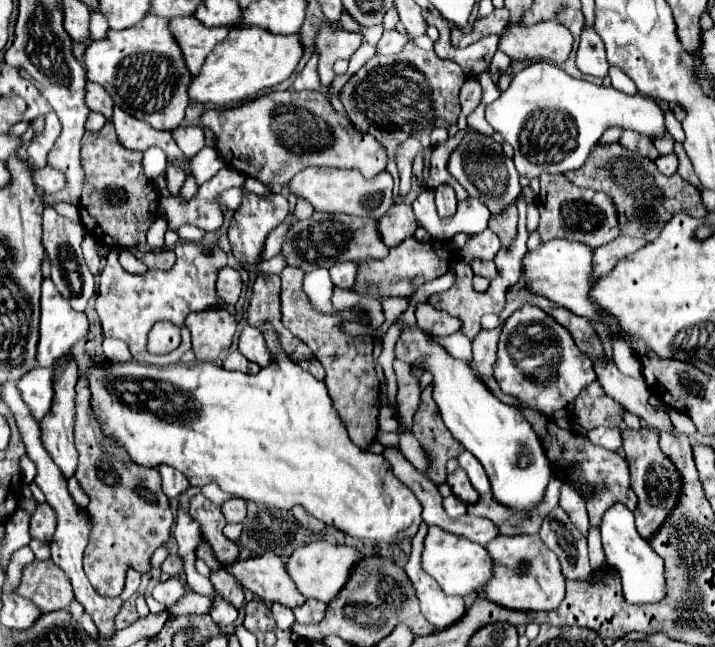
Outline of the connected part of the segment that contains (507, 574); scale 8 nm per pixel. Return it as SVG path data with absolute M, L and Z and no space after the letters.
M499 535L487 551L495 559L495 571L485 587L487 599L503 607L521 611L551 611L565 597L565 577L557 555L539 539L539 535Z

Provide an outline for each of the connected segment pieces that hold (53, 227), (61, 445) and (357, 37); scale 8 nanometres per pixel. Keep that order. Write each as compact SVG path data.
M45 207L43 211L43 247L51 257L51 279L55 287L79 309L85 311L87 301L95 293L95 279L85 265L81 255L81 241L85 237L85 227L79 221L69 221L55 213L55 209Z
M71 357L65 363L55 367L55 375L53 375L53 389L55 389L55 397L53 397L53 405L51 405L51 413L47 413L43 417L41 425L41 441L43 447L49 451L49 455L53 457L53 461L59 465L59 469L63 471L63 475L69 479L75 473L77 467L77 449L75 449L75 439L73 439L73 425L75 425L75 383L79 379L79 371L77 371L77 361Z
M323 23L321 33L317 37L315 49L319 51L319 77L321 85L327 89L333 81L333 63L339 59L339 55L351 55L359 45L363 43L363 33L349 33L349 31L337 31L335 27Z

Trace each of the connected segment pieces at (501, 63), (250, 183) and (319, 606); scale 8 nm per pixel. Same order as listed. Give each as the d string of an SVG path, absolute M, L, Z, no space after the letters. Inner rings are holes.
M497 50L495 55L493 56L490 66L489 72L492 74L501 74L506 72L508 67L510 66L512 60L506 54Z
M245 179L245 185L243 185L247 191L255 193L255 195L261 195L261 197L267 197L267 195L273 195L273 191L265 185L265 183L259 183L255 179Z
M309 599L303 607L293 609L295 619L301 625L317 625L325 617L325 611L327 611L327 605L323 601L315 601L315 599Z

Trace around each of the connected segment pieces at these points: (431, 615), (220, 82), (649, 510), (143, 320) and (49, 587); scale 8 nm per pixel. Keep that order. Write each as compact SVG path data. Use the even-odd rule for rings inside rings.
M421 523L417 535L413 537L413 551L411 559L405 567L409 579L415 583L423 615L435 625L439 631L457 623L465 615L463 599L461 597L447 597L441 587L435 583L431 575L427 575L421 567L421 553L423 553L423 539L427 535L427 523Z
M233 27L223 43L211 51L203 71L193 79L189 97L199 103L215 103L217 107L235 107L253 99L259 91L279 85L289 79L299 59L303 57L303 43L299 33L281 35L263 27Z
M641 427L637 431L625 429L623 449L631 471L631 487L639 497L635 509L635 525L637 531L647 539L647 535L651 535L651 531L655 531L655 527L659 527L659 523L667 519L667 511L675 507L675 499L679 495L679 473L675 471L675 465L659 449L659 433L651 431L649 427Z
M183 243L175 247L177 263L169 271L155 271L149 269L145 275L131 275L119 265L119 253L113 249L105 257L105 267L99 279L99 295L97 295L97 315L101 323L103 337L115 337L129 345L129 351L135 361L149 363L149 365L173 365L175 351L165 357L153 357L147 353L147 333L157 321L171 321L181 329L181 345L179 357L191 349L191 333L185 327L185 317L191 311L203 311L207 307L217 305L215 293L215 279L217 271L227 265L227 255L219 247L211 249L211 255L205 255L205 247L195 243Z
M33 561L23 569L23 579L17 589L19 595L33 601L43 613L69 609L73 597L73 587L67 575L47 561Z

